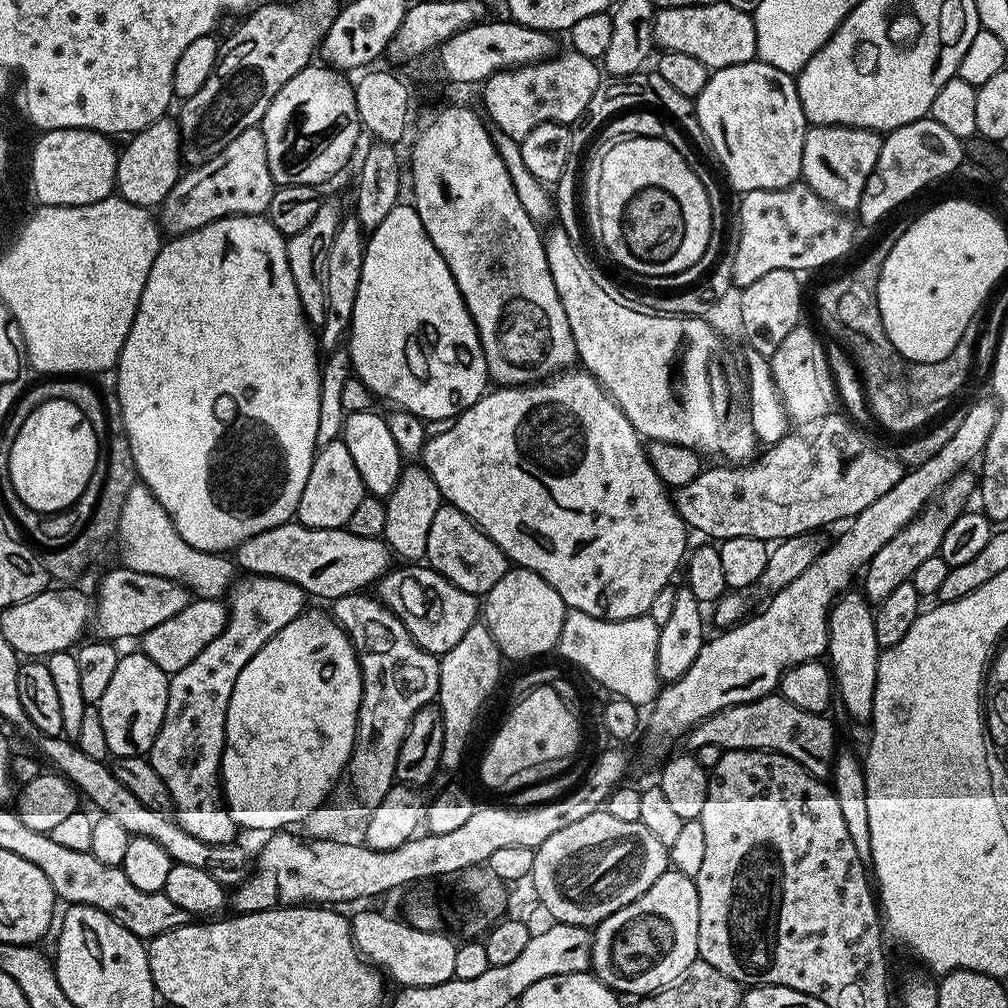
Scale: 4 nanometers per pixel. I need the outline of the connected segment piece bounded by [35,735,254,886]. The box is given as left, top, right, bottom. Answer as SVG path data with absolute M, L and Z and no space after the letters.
M37 735L35 739L40 747L39 755L45 761L48 759L53 764L49 765L59 775L72 781L87 799L89 796L100 807L99 811L103 815L118 818L118 822L122 822L122 826L126 826L126 830L133 836L145 836L158 842L158 846L162 846L162 850L166 850L166 854L170 854L175 863L206 870L206 874L210 874L210 878L214 878L214 882L219 884L235 886L248 879L254 867L254 860L251 855L248 857L247 850L240 842L214 845L194 838L189 832L182 830L180 824L177 824L167 811L159 812L150 810L150 806L142 806L142 802L138 802L138 798L134 798L134 794L130 794L130 790L126 790L126 786L122 786L118 778L114 778L111 767L105 761L82 754L82 750L77 748L71 739L42 735Z

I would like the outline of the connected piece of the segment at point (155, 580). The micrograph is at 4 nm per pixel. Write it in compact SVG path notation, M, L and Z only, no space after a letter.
M117 566L100 582L94 610L94 632L97 639L121 642L124 638L143 635L178 611L184 610L192 599L187 587L161 575L142 574L141 571Z

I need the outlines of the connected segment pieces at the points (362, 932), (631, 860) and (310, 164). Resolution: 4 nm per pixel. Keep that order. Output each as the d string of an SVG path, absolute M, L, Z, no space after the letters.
M360 912L351 917L352 941L365 960L379 968L389 981L397 980L397 985L413 988L414 986L438 986L438 982L446 982L454 977L454 962L458 958L457 941L452 941L444 930L427 932L418 930L403 919L391 920L384 912Z
M606 810L586 814L579 822L572 823L558 834L546 838L542 846L534 849L534 866L530 877L530 884L536 887L536 896L544 903L546 911L552 915L551 919L557 924L579 924L581 926L595 926L600 924L610 914L622 910L630 902L634 902L663 872L669 871L670 861L668 850L642 826L640 822L622 822L614 818Z
M331 67L303 68L270 102L258 127L266 138L266 162L270 166L272 182L286 184L314 184L324 186L331 176L344 168L362 135L358 107L355 105L353 85L343 80L339 71Z

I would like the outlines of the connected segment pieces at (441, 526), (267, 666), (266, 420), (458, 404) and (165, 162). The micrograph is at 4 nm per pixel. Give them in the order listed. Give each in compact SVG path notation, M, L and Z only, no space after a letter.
M449 503L434 514L430 538L426 538L426 564L454 582L454 586L477 594L486 594L510 571L510 561L504 551L469 516Z
M305 610L298 618L294 618L294 622L290 622L290 626L282 626L282 630L278 630L278 634L274 634L274 638L270 638L270 642L266 642L266 646L262 646L262 650L258 650L258 654L254 654L254 658L250 658L250 662L246 662L246 666L238 674L238 678L234 682L234 690L230 694L230 702L228 703L228 713L226 714L226 730L224 731L224 753L220 759L220 779L224 789L224 803L227 804L230 814L234 818L234 822L241 829L253 828L256 832L264 832L263 834L271 834L277 830L287 829L289 826L296 826L303 822L307 816L321 804L329 799L328 791L336 784L336 779L341 779L342 773L347 769L348 761L352 758L352 747L356 744L356 723L358 722L358 714L360 713L360 703L362 702L362 678L360 677L360 661L357 657L355 648L352 647L350 638L341 630L339 624L332 619L327 611L312 612Z
M267 215L227 216L221 220L210 222L193 232L181 232L173 235L169 240L172 240L169 244L168 241L161 243L158 258L154 258L154 266L150 266L150 278L146 278L146 290L142 290L142 298L138 302L138 310L134 314L134 322L130 326L130 334L120 351L120 363L114 369L114 375L116 375L114 387L118 398L122 402L122 418L126 418L126 434L130 438L130 450L134 454L139 483L147 486L154 494L154 498L158 498L158 502L162 502L162 510L166 510L166 514L174 522L178 534L191 548L197 548L203 552L224 554L229 550L234 550L242 542L246 542L246 538L254 538L254 534L262 534L262 530L270 530L279 524L289 523L296 515L296 507L302 498L302 490L306 490L306 478L310 478L312 459L316 457L322 356L318 351L318 340L314 335L313 325L309 324L304 316L302 302L298 298L298 290L294 286L294 278L290 274L287 239L278 230L274 230L274 226L268 221Z
M399 202L390 210L376 229L370 232L364 246L364 261L362 262L362 278L358 278L358 298L354 298L354 314L352 326L346 337L346 349L352 360L352 371L355 379L364 383L371 390L373 397L389 400L397 409L409 412L420 417L425 422L431 420L451 421L453 418L465 412L470 406L474 406L489 391L490 377L486 358L482 350L482 342L478 338L478 330L470 318L470 310L454 282L454 274L450 274L450 266L446 266L446 258L438 254L438 246L430 242L426 234L426 226L422 226L422 218L418 218L415 207L408 202Z
M171 118L156 120L129 140L132 141L118 155L115 191L126 202L134 202L134 206L155 209L163 204L182 175L180 129L177 121Z

